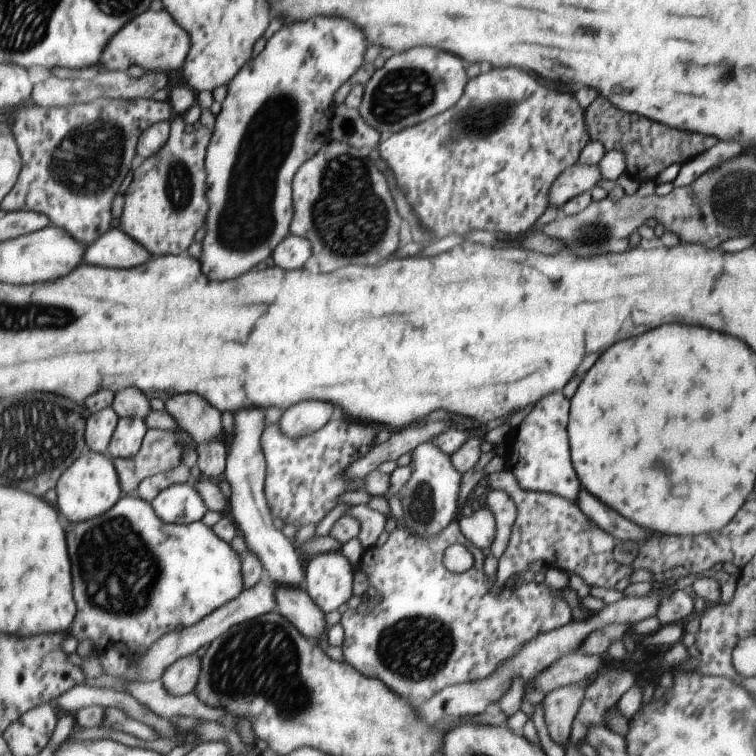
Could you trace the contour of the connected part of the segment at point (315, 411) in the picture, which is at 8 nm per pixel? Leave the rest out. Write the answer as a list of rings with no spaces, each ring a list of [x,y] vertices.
[[[297,402],[284,410],[278,420],[278,426],[289,438],[303,438],[327,424],[333,406],[327,402]]]

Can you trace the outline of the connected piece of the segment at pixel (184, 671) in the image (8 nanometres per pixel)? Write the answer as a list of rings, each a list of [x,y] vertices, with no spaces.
[[[195,653],[178,658],[161,674],[163,688],[173,696],[182,696],[193,692],[200,670],[200,658]]]

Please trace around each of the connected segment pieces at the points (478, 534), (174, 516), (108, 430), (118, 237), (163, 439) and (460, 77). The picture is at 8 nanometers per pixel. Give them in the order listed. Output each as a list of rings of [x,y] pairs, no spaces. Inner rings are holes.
[[[477,508],[473,510],[469,517],[461,516],[457,518],[460,525],[461,534],[481,550],[487,548],[495,538],[495,522],[490,510]]]
[[[190,481],[183,484],[172,484],[165,490],[161,490],[153,498],[152,505],[161,522],[176,525],[199,521],[207,511],[201,496],[190,485]]]
[[[113,407],[105,408],[89,417],[86,428],[87,448],[99,454],[109,454],[109,444],[117,430],[120,416]]]
[[[113,226],[85,252],[85,262],[95,266],[133,268],[149,260],[149,250],[123,229]]]
[[[149,427],[144,444],[136,457],[114,459],[124,494],[138,490],[146,478],[157,473],[167,473],[181,464],[186,440],[186,432],[178,427],[175,430]]]
[[[413,48],[401,54],[393,54],[385,62],[385,66],[381,66],[381,61],[378,62],[373,74],[363,84],[363,96],[357,111],[363,122],[380,134],[379,142],[383,142],[390,134],[435,117],[436,114],[447,110],[449,106],[453,106],[461,98],[461,92],[464,92],[463,86],[467,86],[465,80],[467,78],[465,78],[463,62],[457,56],[449,52],[441,52],[437,48]]]

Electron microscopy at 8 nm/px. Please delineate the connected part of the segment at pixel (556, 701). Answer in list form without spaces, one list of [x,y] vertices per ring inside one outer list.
[[[597,672],[589,674],[587,678],[581,678],[575,684],[555,688],[545,693],[541,700],[543,720],[547,732],[551,740],[562,749],[565,740],[570,738],[573,718],[575,718],[575,713],[579,706],[581,706],[585,688],[595,678],[597,678]]]

